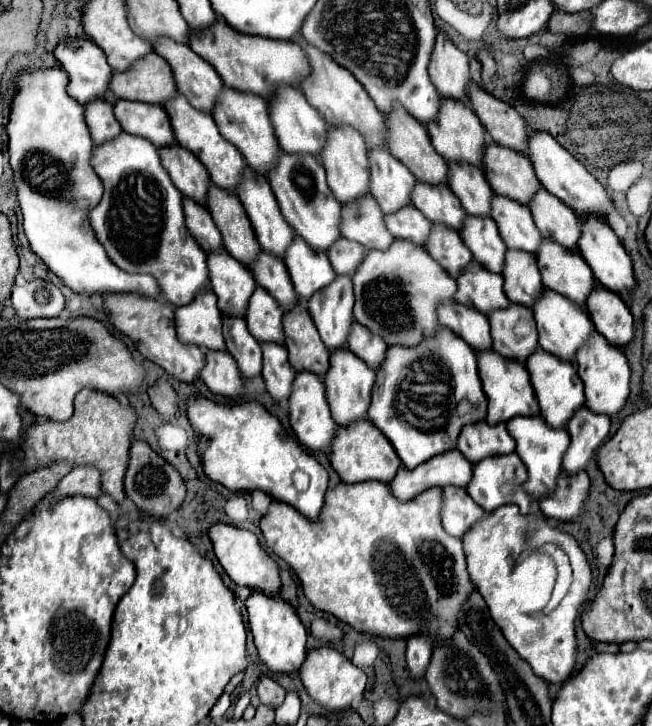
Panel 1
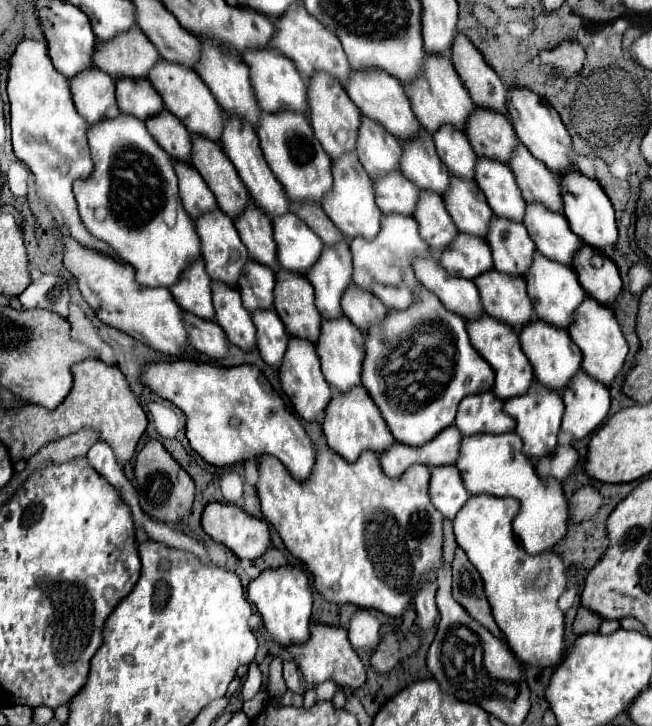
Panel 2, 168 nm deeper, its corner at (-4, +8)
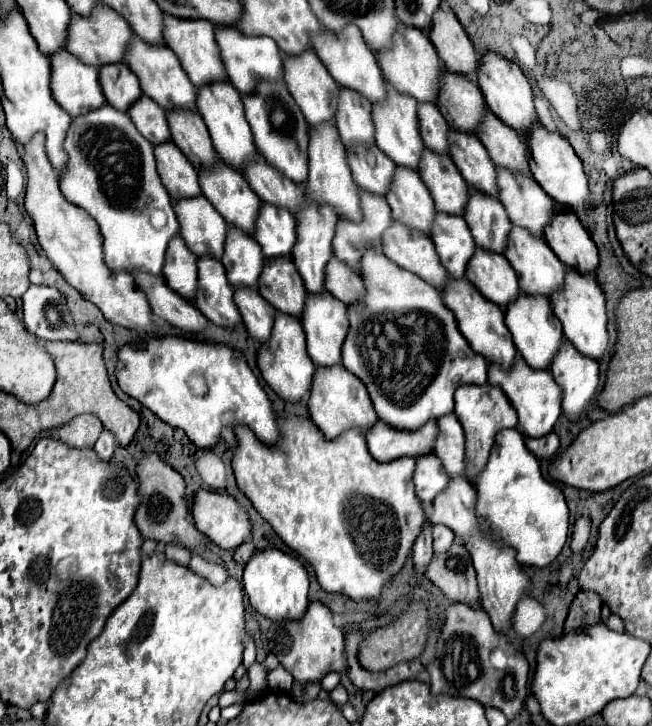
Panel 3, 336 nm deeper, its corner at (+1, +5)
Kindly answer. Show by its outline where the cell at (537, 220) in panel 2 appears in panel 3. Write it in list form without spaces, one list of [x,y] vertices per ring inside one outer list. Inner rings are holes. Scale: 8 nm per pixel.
[[[500,173],[500,203],[506,207],[508,217],[514,225],[528,229],[534,237],[544,239],[544,231],[554,219],[554,201],[544,193],[544,189],[534,179],[516,181],[516,177],[508,177],[508,173]]]

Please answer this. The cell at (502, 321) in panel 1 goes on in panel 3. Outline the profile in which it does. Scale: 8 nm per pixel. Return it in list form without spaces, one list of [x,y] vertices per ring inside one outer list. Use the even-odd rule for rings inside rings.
[[[476,249],[476,257],[472,257],[472,265],[468,265],[466,279],[494,305],[506,309],[520,295],[518,275],[508,265],[506,257],[492,257],[492,253],[484,253],[484,249]]]

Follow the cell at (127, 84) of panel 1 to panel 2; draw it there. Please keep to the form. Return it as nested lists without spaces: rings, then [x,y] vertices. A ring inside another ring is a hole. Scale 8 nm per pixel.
[[[137,26],[125,34],[117,34],[113,42],[97,42],[97,58],[93,58],[93,62],[97,62],[95,68],[115,80],[147,78],[157,60],[159,52]]]

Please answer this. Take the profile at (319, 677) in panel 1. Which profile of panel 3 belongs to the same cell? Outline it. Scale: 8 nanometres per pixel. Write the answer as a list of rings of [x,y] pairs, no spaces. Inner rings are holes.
[[[314,601],[308,607],[308,613],[300,621],[280,621],[268,631],[270,651],[278,657],[284,669],[300,683],[316,683],[322,681],[324,675],[336,671],[346,671],[344,657],[344,633],[334,625],[332,613],[322,603]]]

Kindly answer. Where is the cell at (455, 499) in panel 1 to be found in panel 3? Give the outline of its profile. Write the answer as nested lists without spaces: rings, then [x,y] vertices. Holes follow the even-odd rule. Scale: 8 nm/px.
[[[432,453],[432,457],[418,457],[416,459],[416,473],[414,473],[414,485],[416,495],[424,503],[434,503],[436,495],[446,491],[450,477],[444,473],[442,461]]]

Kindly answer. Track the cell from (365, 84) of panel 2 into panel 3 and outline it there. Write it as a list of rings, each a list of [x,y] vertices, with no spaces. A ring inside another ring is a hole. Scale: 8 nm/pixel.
[[[348,29],[344,37],[332,37],[332,33],[328,33],[328,37],[316,37],[316,53],[340,87],[360,93],[372,105],[386,101],[386,81],[376,55],[368,49],[368,45],[364,45],[364,41],[360,41],[360,33],[356,33],[356,29]]]

